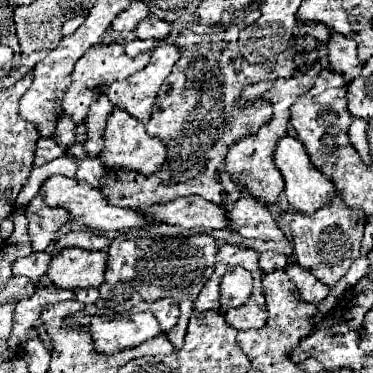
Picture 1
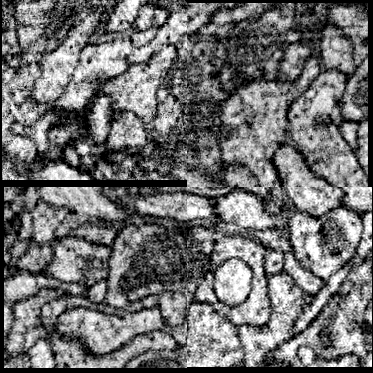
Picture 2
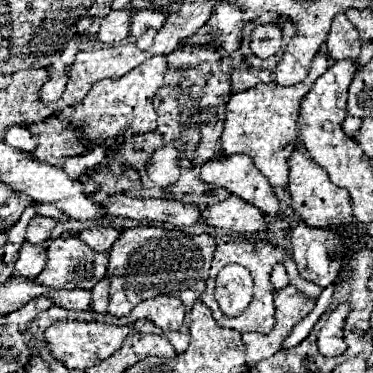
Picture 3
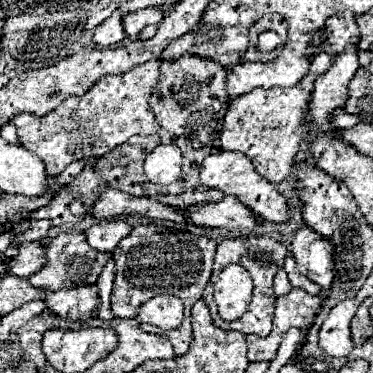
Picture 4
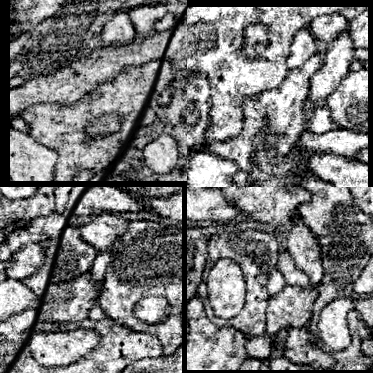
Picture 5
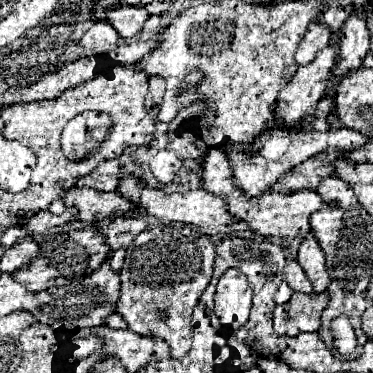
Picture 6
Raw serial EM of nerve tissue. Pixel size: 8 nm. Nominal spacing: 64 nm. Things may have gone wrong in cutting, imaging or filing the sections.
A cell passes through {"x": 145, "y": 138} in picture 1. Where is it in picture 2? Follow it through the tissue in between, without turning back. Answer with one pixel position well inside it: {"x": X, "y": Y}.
{"x": 128, "y": 133}

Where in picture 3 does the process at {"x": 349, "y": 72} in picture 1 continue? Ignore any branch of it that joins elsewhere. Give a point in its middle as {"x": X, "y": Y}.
{"x": 343, "y": 43}

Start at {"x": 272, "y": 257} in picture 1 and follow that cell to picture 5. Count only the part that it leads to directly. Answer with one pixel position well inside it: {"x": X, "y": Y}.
{"x": 276, "y": 282}

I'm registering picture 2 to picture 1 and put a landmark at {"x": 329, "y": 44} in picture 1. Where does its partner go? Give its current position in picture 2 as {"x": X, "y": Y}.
{"x": 323, "y": 46}

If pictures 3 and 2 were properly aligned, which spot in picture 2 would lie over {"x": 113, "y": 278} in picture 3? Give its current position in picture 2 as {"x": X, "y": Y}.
{"x": 117, "y": 273}

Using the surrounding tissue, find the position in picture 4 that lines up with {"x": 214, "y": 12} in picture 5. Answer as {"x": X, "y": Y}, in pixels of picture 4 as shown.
{"x": 228, "y": 9}

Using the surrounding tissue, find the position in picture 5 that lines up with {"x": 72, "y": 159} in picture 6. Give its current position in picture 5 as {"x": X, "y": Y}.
{"x": 92, "y": 158}

